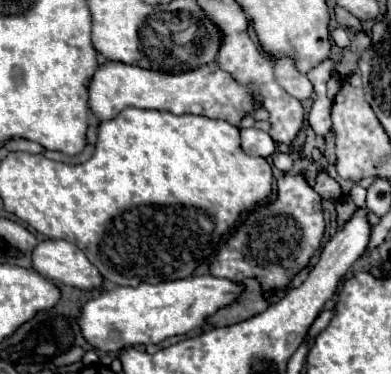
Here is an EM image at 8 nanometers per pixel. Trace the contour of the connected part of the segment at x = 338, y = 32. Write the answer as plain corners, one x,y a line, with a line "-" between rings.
339,26
339,28
333,30
331,38
333,38
333,42
335,42
337,46
345,48
345,46
349,46
349,42
351,42
351,32
349,32
347,28
341,28
341,26

